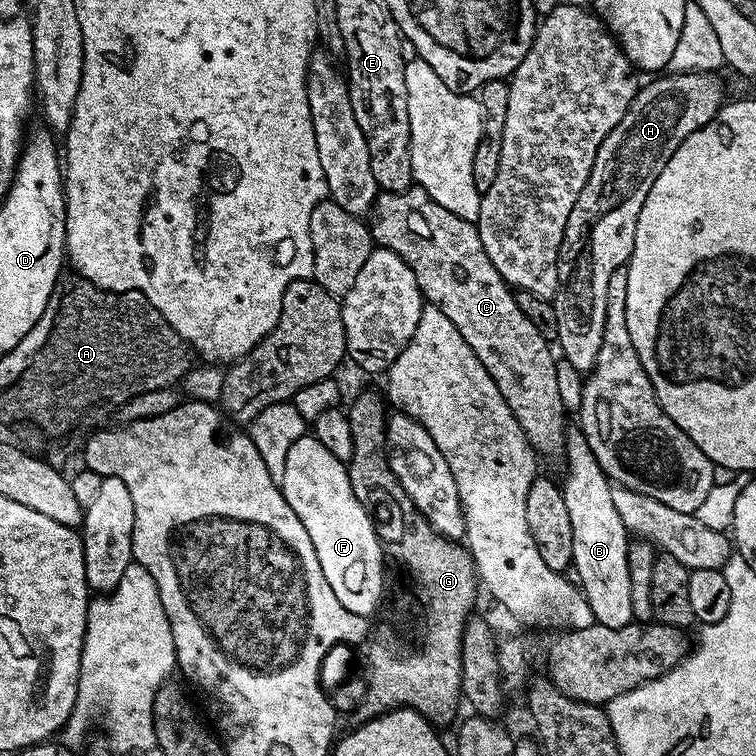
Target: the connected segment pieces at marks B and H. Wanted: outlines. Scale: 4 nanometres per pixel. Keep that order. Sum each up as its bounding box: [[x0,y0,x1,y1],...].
[[562,430,633,628],[554,72,726,374]]

